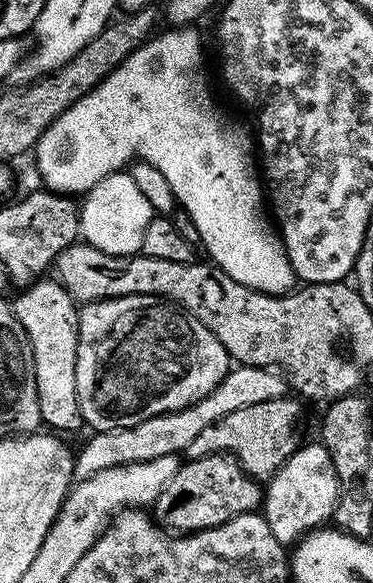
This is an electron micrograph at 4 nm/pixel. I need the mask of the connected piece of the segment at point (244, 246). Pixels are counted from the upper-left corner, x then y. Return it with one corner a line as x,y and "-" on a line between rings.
187,25
177,29
166,29
163,35
155,34
149,38
142,46
136,48
102,83
98,83
86,95
80,97
70,107
64,109
62,113
39,137
32,155
38,158
38,171
42,174
42,179
47,188
51,191
65,193
71,197
79,193
85,193
94,188
104,177
121,172
129,168
130,164
139,159
148,165
156,165
164,177
168,177
168,185
172,185
172,193
175,200
180,204
181,210
187,211
196,221
196,229
200,229
202,238
201,246
206,247
209,258
215,267
220,268
228,277
240,281
240,285
251,287
253,291
262,291
265,295
284,295
295,286
296,276
292,265
288,261
286,246
282,243
282,236
276,230
271,216
268,214
267,204
264,202
264,183
260,178
259,168
256,166
256,139
250,135
238,123
233,123
224,112
218,108
218,103
214,100
214,95
210,92
210,83
206,80
206,59
202,56
202,35
193,26

